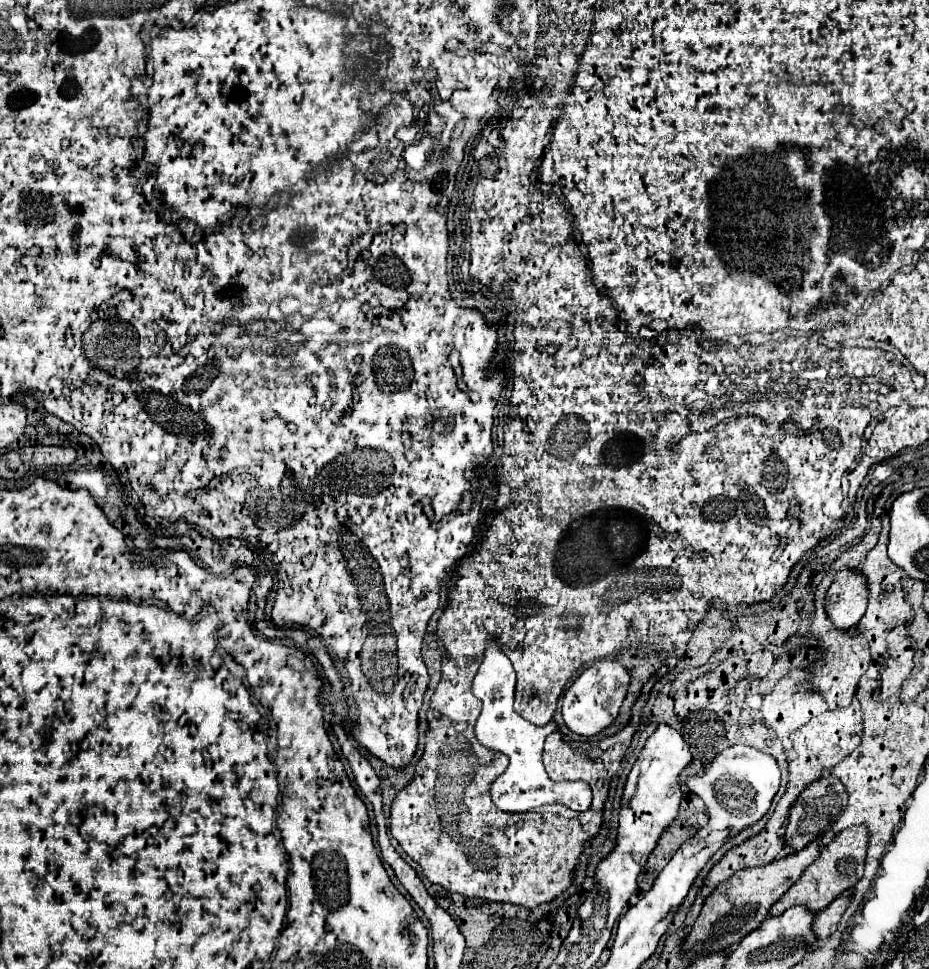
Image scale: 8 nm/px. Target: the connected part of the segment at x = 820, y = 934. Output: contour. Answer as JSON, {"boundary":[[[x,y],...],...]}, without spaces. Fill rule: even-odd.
{"boundary":[[[838,897],[838,899],[834,899],[826,909],[822,909],[822,911],[816,915],[814,923],[812,923],[814,935],[816,935],[818,939],[830,937],[830,935],[836,931],[836,925],[838,925],[838,921],[840,921],[840,917],[842,917],[842,913],[844,913],[846,907],[848,907],[848,897]]]}

